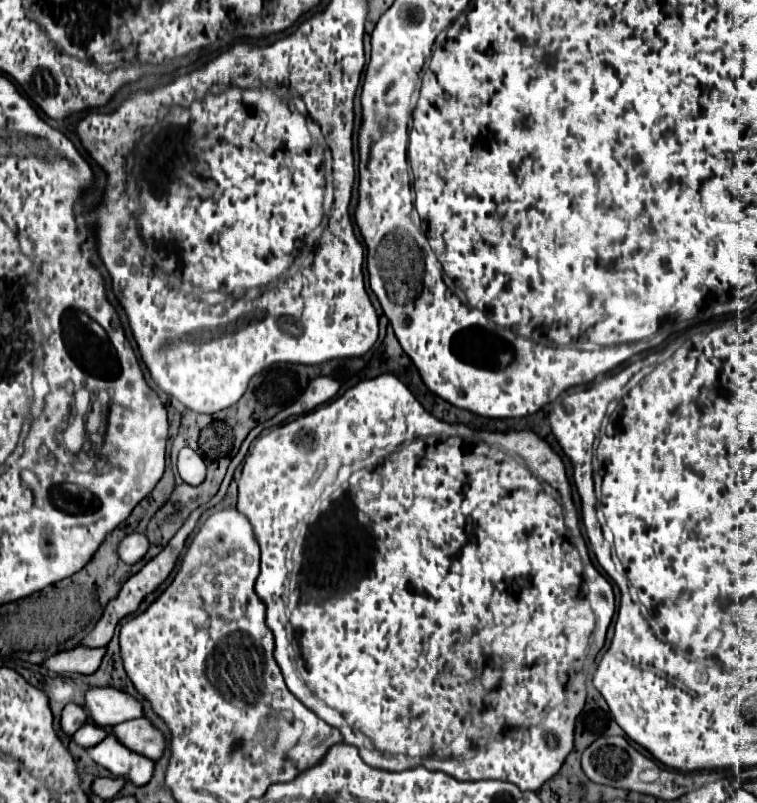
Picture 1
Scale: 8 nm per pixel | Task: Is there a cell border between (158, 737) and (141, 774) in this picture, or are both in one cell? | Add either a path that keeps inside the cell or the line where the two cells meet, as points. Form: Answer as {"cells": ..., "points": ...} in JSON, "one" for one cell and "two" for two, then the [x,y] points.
{"cells":"two","points":[[111,731],[124,746],[155,761]]}

